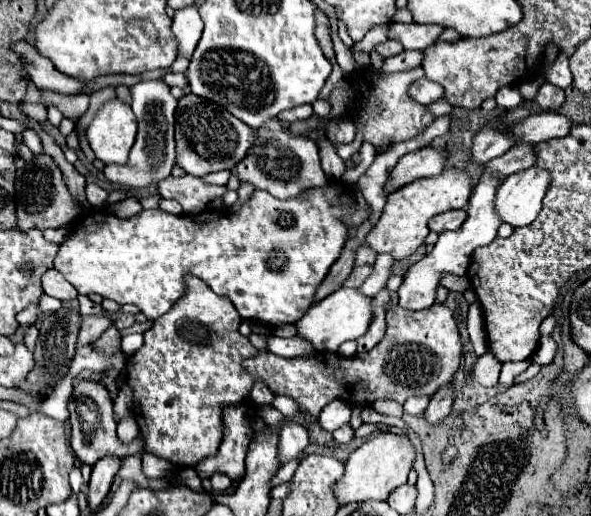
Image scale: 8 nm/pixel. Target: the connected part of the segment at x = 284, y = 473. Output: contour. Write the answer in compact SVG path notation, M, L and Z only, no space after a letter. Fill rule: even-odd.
M301 452L297 458L289 461L284 466L282 466L282 468L279 469L279 471L277 472L277 475L275 475L275 477L273 477L271 481L273 487L279 486L283 483L290 481L296 468L298 467L298 465L300 464L304 457L305 457L304 452Z

